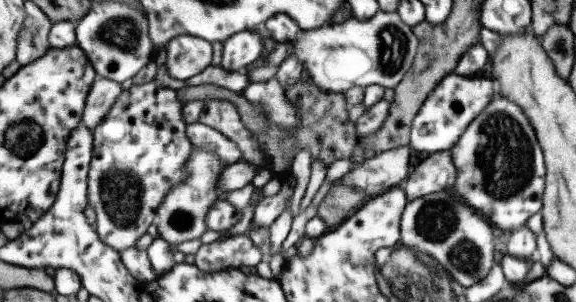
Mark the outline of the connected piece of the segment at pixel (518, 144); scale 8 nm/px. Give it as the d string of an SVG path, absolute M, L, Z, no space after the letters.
M500 94L495 98L492 96L487 106L471 120L448 151L456 170L449 189L467 207L483 216L489 225L503 232L511 232L525 226L526 220L540 210L545 179L542 150L526 115Z

